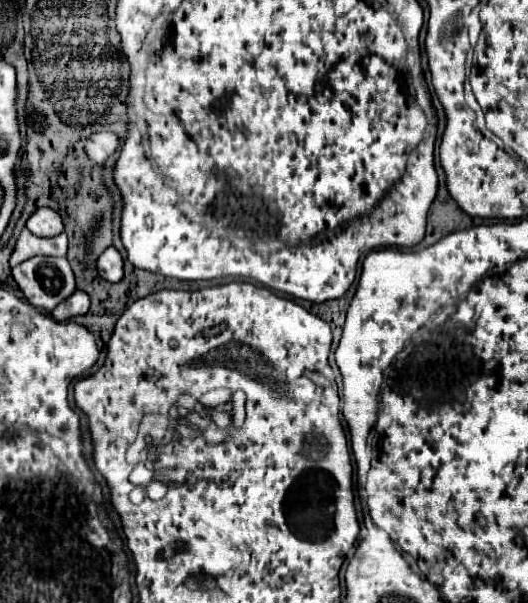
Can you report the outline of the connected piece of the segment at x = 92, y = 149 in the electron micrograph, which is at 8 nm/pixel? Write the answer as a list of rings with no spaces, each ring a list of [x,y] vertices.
[[[93,133],[85,145],[87,155],[95,163],[105,163],[117,149],[119,145],[119,135],[117,133]]]

